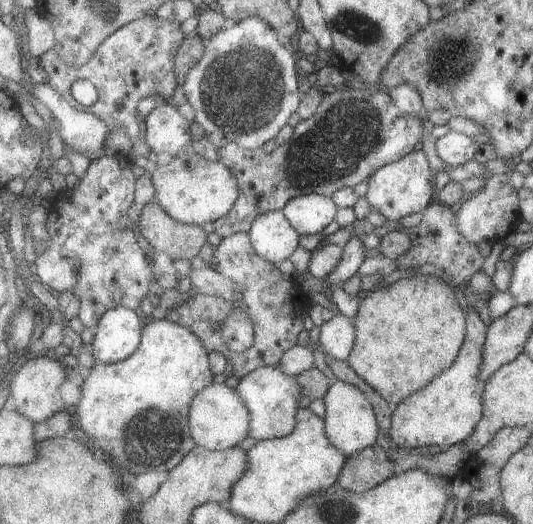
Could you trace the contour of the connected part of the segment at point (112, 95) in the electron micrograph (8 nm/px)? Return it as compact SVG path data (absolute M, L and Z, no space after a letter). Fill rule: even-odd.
M151 16L135 20L111 34L99 47L97 53L78 68L71 67L57 54L56 50L42 56L42 66L48 72L46 82L76 108L101 118L109 128L124 128L124 132L138 140L142 127L138 120L138 109L142 100L148 96L160 101L172 102L176 88L180 86L177 79L177 54L188 38L182 32L182 23L170 22L163 18L152 20ZM79 79L88 79L99 90L99 99L91 107L82 106L73 95L73 86Z

